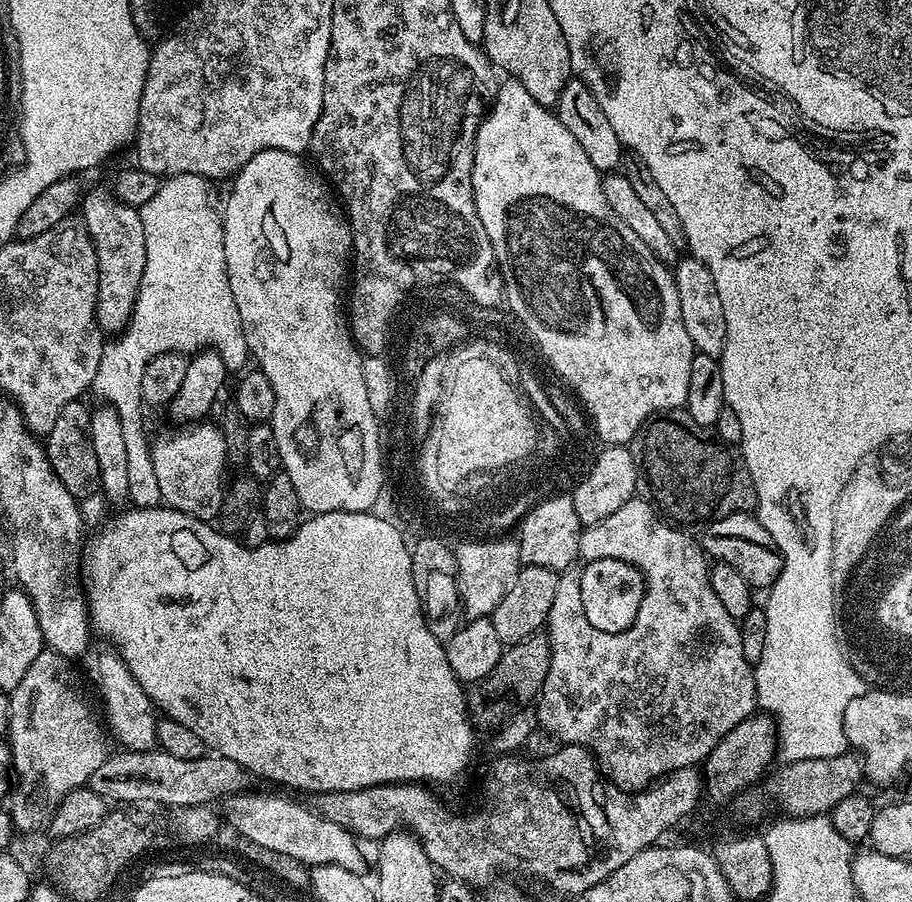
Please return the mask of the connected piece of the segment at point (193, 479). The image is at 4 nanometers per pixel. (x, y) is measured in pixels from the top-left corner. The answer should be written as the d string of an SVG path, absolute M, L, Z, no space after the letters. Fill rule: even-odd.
M188 422L173 432L151 441L154 475L158 478L162 501L167 507L199 520L215 521L226 491L224 468L228 464L226 442L214 423Z

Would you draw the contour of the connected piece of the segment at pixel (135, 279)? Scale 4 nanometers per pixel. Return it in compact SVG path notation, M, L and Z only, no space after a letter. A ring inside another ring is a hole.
M96 188L82 196L82 223L88 227L94 250L98 254L98 302L96 321L101 331L118 334L132 316L138 290L146 279L146 230L142 230L139 211L116 196L115 191Z

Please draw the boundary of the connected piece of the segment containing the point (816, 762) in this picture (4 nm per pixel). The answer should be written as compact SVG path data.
M846 750L840 756L810 758L794 764L785 763L768 784L768 792L776 799L783 815L788 818L822 816L831 813L842 798L857 795L860 780L865 779L864 766L859 755Z

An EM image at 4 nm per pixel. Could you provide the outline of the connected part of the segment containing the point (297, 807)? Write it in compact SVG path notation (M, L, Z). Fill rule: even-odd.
M257 790L234 793L222 801L223 819L241 836L268 852L277 852L280 856L289 856L300 864L315 866L333 864L342 866L342 870L363 873L364 852L359 848L357 837L348 832L338 822L322 818L311 807L299 804L288 796L263 796Z

